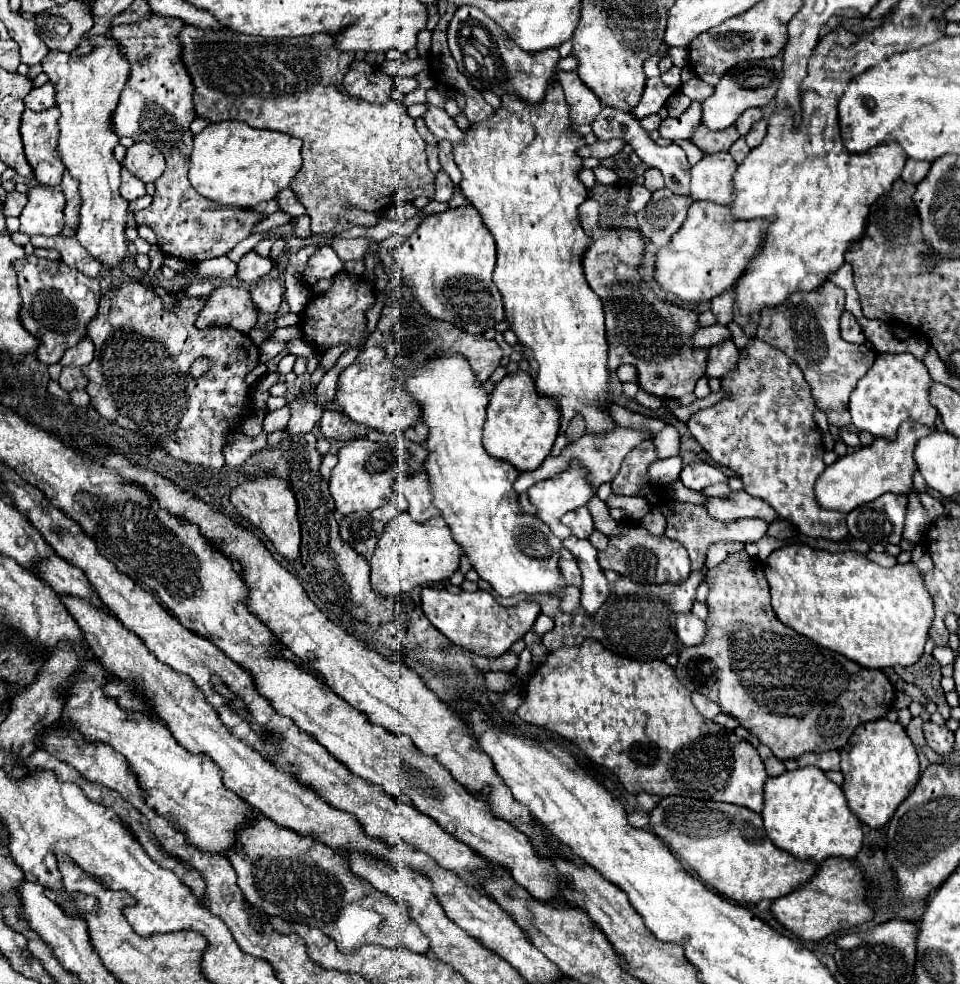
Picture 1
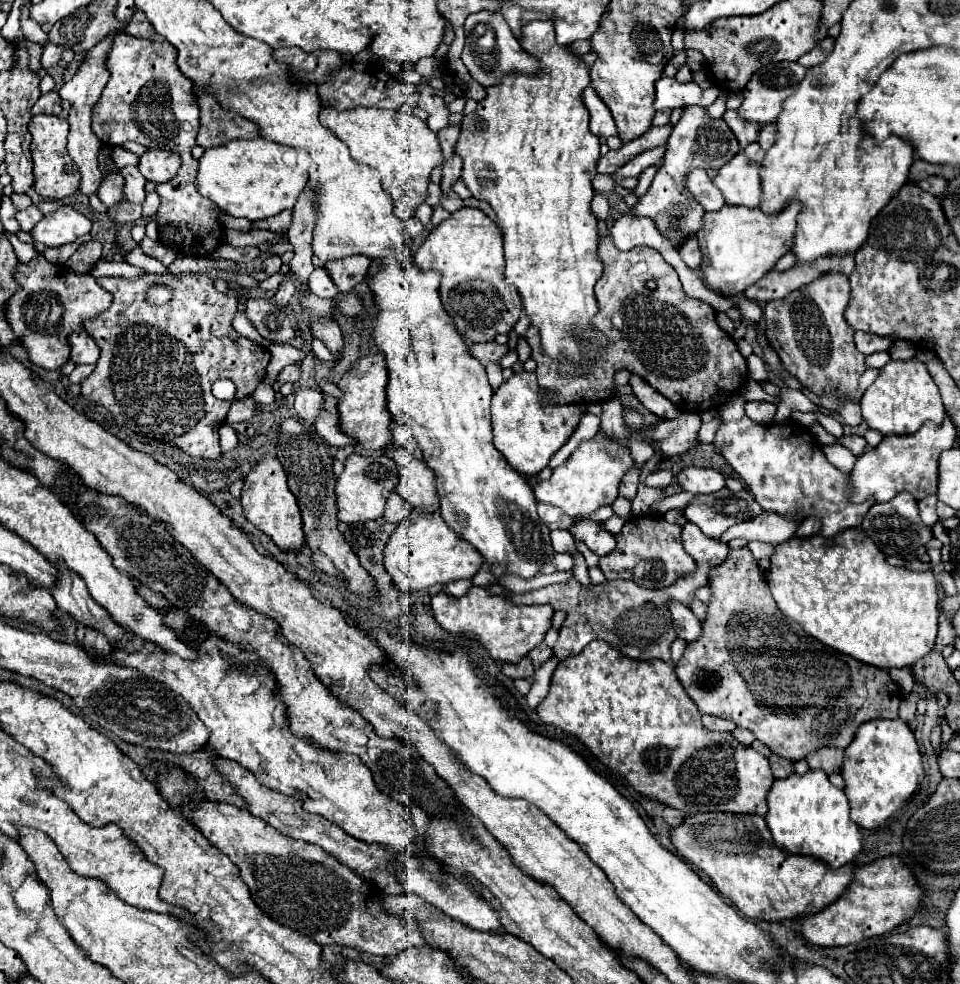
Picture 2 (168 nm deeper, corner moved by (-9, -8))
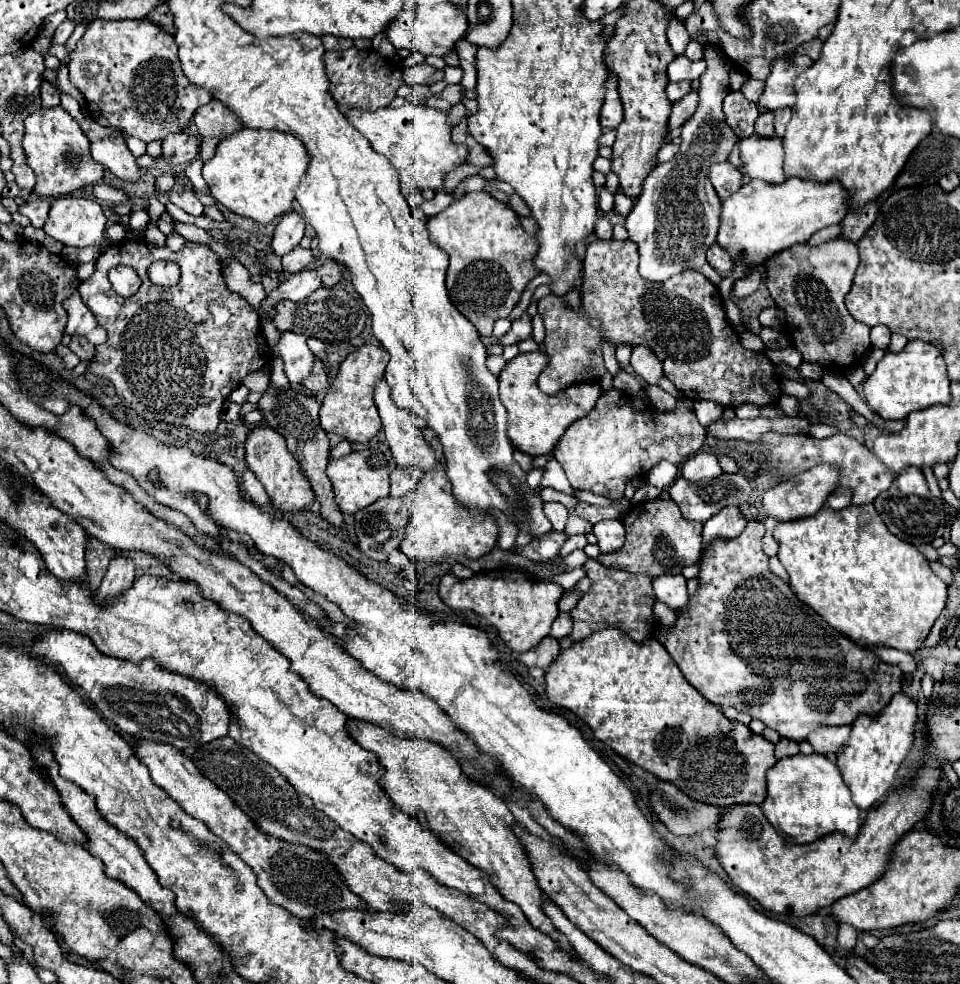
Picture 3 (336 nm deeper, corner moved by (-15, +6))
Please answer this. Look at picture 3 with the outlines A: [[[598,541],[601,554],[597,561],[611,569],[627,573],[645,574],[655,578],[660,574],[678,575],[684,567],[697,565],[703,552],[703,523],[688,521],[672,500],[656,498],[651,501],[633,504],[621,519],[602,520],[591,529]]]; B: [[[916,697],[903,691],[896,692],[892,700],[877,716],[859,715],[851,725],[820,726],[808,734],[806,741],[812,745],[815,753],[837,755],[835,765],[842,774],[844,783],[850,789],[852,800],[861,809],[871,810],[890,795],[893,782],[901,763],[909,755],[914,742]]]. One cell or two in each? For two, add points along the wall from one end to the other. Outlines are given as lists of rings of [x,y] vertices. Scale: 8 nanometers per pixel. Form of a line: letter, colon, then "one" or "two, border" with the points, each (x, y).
A: two, border (621, 519), (625, 530), (623, 545), (613, 552), (601, 554)
B: two, border (851, 725), (847, 738), (836, 753)

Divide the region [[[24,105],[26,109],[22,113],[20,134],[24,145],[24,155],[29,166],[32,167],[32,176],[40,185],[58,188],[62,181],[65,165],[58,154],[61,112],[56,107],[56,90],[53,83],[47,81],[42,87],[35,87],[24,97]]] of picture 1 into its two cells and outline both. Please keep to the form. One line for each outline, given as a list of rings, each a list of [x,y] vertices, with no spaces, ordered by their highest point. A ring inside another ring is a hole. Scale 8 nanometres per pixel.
[[[47,81],[42,87],[35,87],[24,97],[24,105],[32,111],[44,111],[56,106],[56,90],[53,83]]]
[[[53,106],[44,111],[32,111],[24,109],[20,124],[20,134],[24,145],[24,155],[32,167],[33,174],[40,185],[58,188],[62,181],[65,165],[58,154],[58,139],[60,137],[59,119],[61,112],[58,107]]]

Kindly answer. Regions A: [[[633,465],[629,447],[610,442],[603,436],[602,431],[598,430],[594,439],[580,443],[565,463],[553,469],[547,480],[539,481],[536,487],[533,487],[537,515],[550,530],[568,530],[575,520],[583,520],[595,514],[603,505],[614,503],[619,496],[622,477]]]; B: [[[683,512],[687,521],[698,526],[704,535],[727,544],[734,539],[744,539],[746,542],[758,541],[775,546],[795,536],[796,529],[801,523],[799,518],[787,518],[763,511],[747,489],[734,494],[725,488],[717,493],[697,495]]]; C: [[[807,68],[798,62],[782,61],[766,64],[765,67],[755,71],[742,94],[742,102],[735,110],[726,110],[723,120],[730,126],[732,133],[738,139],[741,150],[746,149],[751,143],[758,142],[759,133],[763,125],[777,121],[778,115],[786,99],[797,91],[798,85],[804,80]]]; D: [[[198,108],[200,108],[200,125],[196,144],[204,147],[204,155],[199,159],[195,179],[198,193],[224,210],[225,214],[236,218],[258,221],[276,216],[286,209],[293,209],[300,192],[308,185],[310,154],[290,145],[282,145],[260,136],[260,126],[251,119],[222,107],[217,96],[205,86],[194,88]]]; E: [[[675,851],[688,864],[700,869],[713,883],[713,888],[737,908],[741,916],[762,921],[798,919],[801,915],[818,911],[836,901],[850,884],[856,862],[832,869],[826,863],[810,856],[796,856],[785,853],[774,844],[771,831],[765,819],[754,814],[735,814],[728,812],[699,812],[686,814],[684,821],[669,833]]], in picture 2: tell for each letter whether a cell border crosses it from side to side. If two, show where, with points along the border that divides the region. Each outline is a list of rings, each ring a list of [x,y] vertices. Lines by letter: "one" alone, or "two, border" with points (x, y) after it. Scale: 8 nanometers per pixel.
A: two, border (537, 502), (557, 506), (574, 520)
B: two, border (762, 510), (760, 514), (730, 526), (719, 538)
C: two, border (735, 110), (740, 117), (757, 122), (761, 126)
D: two, border (259, 136), (250, 139), (234, 138), (206, 149)
E: one

